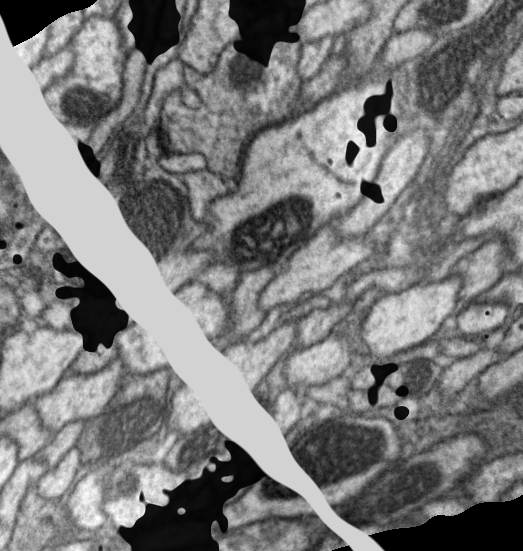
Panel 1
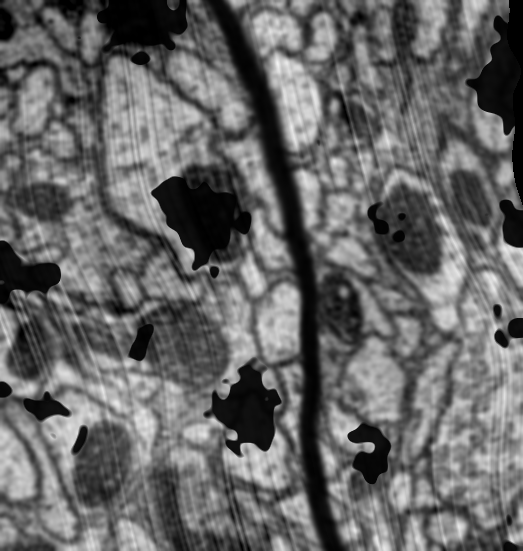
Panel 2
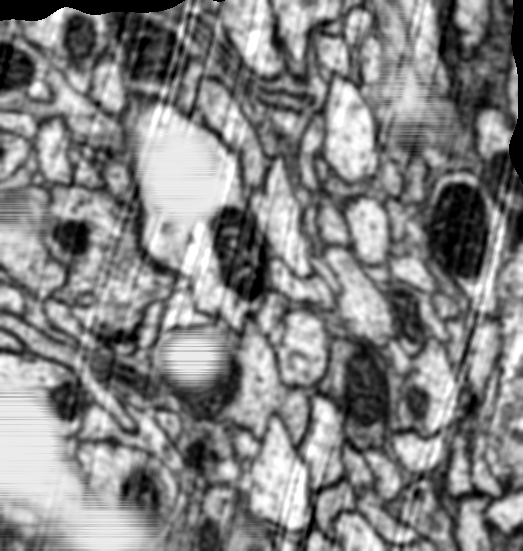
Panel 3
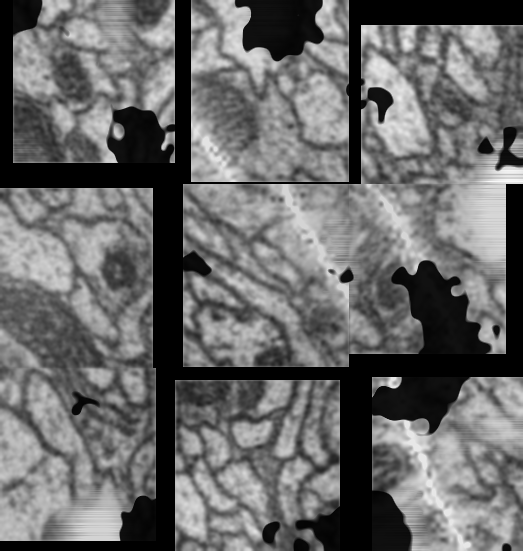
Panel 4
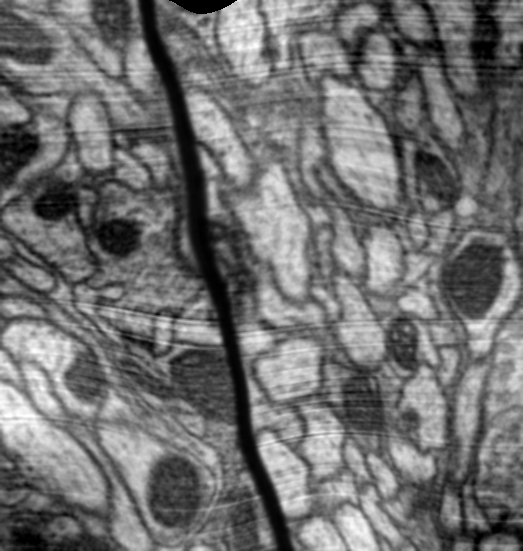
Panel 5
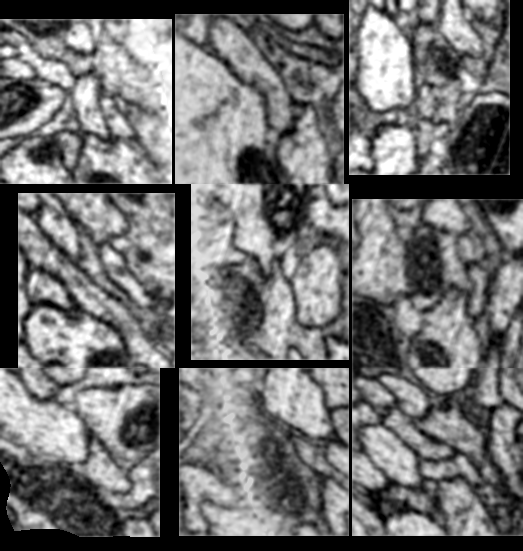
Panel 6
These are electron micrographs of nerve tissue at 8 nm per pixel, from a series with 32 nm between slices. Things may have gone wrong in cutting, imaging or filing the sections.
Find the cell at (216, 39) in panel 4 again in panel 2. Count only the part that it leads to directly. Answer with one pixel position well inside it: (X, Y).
(163, 281)

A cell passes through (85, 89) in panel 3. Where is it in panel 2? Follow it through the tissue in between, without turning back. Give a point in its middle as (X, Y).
(61, 28)

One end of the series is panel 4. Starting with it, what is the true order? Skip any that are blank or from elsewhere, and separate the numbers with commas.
4, 6, 3, 1, 5, 2

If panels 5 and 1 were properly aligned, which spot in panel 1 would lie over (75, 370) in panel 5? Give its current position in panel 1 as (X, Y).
(90, 93)

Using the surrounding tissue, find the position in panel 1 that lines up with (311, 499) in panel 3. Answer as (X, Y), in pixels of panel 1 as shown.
(24, 406)

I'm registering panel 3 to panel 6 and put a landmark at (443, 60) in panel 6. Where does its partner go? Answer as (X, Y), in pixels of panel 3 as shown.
(405, 135)

